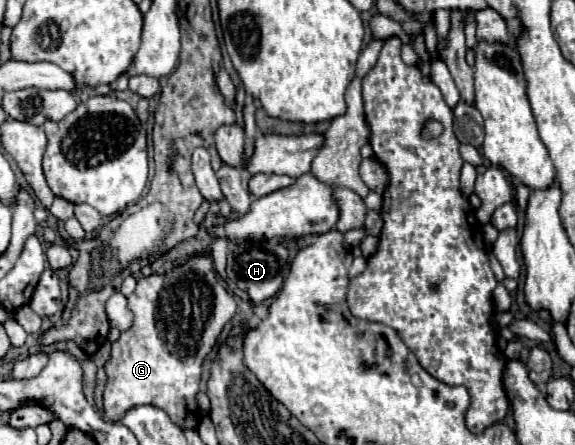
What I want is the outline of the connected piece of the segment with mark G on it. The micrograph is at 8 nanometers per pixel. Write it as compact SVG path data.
M212 256L192 258L184 266L178 266L166 274L150 274L138 280L136 290L128 296L128 306L134 312L134 324L128 332L122 332L118 342L112 344L112 352L108 362L104 364L108 382L102 394L104 400L104 416L110 422L120 422L128 408L150 404L164 410L174 424L184 426L188 412L192 412L192 428L198 426L198 384L202 374L202 360L216 344L218 334L224 324L232 320L236 312L234 298L226 292L226 288L218 282L214 272Z

